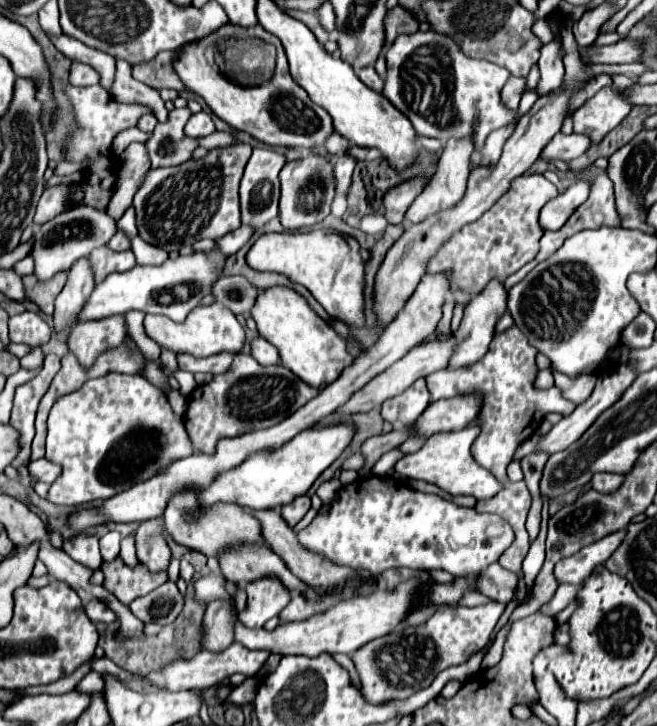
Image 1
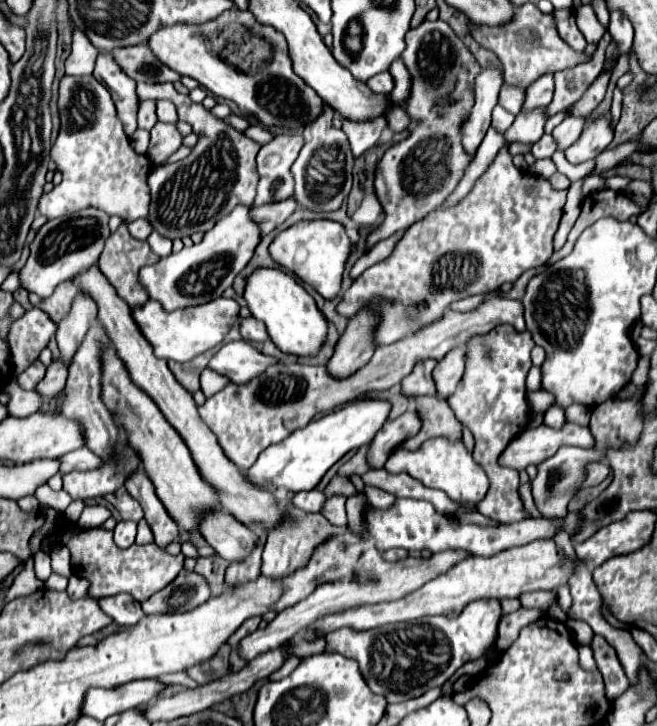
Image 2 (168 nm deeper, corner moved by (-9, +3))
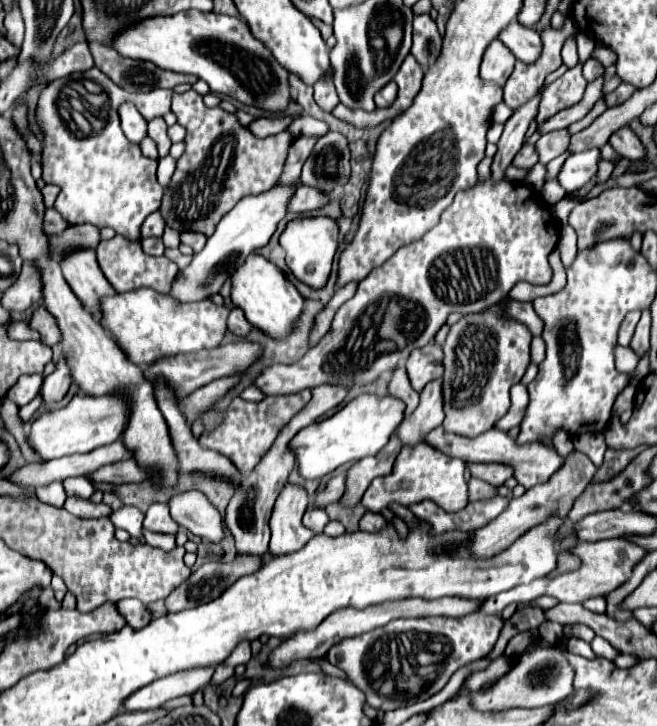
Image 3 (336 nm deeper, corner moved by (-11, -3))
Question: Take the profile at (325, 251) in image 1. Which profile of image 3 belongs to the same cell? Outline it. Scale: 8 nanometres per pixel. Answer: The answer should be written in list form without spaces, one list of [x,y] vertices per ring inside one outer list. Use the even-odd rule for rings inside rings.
[[[297,218],[287,224],[285,232],[279,238],[281,248],[285,250],[285,262],[289,270],[299,278],[303,284],[319,290],[327,284],[331,268],[333,268],[333,258],[339,248],[339,226],[331,218]]]

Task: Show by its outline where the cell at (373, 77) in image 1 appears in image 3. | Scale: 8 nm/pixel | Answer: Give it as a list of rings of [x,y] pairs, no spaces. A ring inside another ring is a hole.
[[[389,82],[375,94],[375,104],[377,104],[377,108],[387,108],[393,104],[395,98],[397,98],[397,86],[395,86],[395,82]]]

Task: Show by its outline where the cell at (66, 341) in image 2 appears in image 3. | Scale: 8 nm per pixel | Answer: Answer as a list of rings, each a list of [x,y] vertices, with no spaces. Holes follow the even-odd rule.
[[[63,352],[59,362],[57,362],[57,368],[53,374],[45,376],[43,380],[43,390],[41,390],[41,396],[45,400],[45,404],[57,404],[69,390],[73,382],[73,374],[71,374],[71,366],[67,362],[67,354]]]

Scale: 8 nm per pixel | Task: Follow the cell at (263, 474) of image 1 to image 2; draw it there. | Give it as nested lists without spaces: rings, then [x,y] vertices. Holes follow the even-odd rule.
[[[353,400],[341,410],[333,410],[321,416],[319,420],[311,420],[305,428],[295,430],[283,442],[271,444],[267,450],[261,452],[259,460],[247,470],[247,476],[259,488],[265,488],[269,492],[275,492],[279,488],[291,492],[313,490],[323,478],[323,474],[339,458],[343,458],[349,450],[359,450],[375,438],[375,434],[385,424],[389,412],[391,404],[387,400]]]

